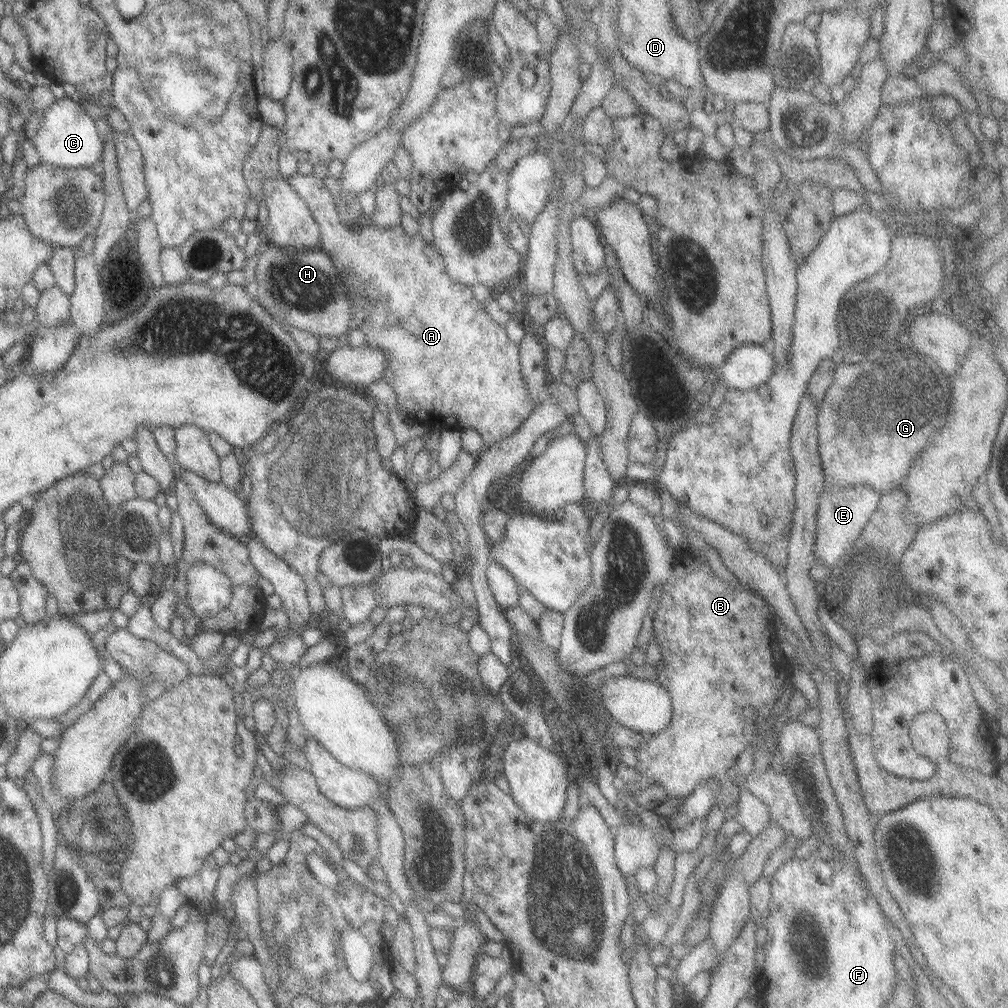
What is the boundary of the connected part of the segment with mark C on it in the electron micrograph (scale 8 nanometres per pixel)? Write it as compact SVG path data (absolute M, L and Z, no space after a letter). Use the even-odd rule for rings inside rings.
M59 98L40 114L39 128L30 138L37 156L38 164L49 164L59 169L91 167L101 158L103 143L100 141L94 121L81 108L74 98Z

